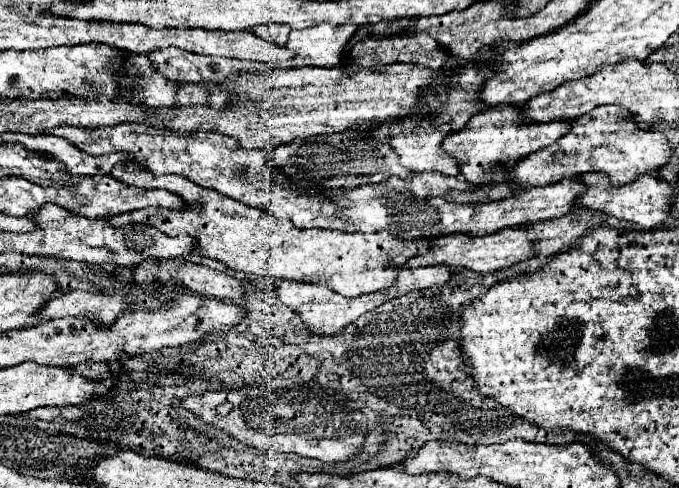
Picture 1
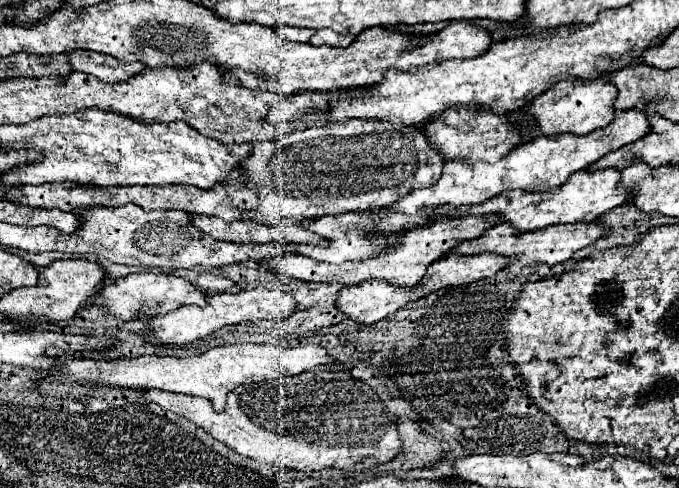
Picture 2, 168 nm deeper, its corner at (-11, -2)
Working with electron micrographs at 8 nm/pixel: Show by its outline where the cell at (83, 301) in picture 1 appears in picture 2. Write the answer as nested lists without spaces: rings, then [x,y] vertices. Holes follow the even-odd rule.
[[[137,272],[127,278],[115,280],[113,284],[107,284],[97,298],[99,306],[105,306],[111,314],[115,314],[121,320],[135,320],[143,316],[157,316],[173,312],[185,304],[197,304],[203,306],[207,294],[197,290],[191,282],[187,282],[181,276],[165,274],[165,272]]]

